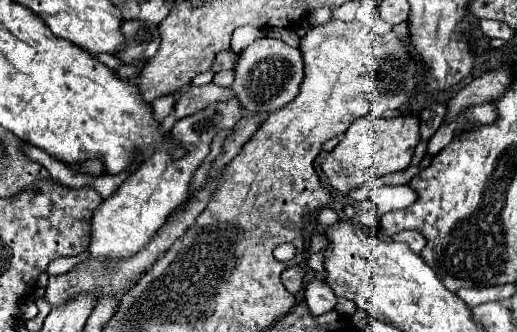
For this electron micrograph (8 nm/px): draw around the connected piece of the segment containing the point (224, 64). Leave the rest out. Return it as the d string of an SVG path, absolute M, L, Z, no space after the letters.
M232 50L222 52L220 56L216 56L216 64L212 66L212 72L220 72L220 70L232 70L232 68L234 68L234 64L236 64L236 58L238 58L238 54L234 54Z

